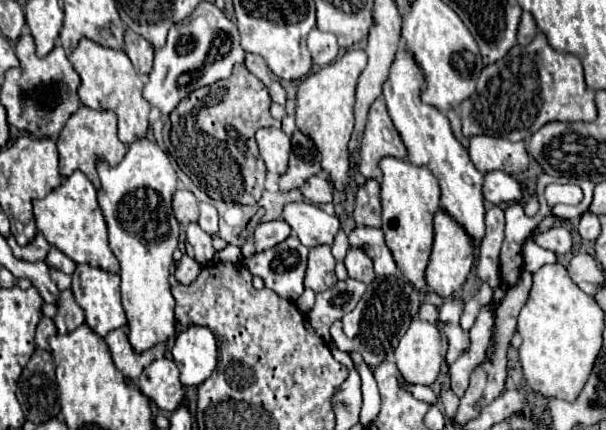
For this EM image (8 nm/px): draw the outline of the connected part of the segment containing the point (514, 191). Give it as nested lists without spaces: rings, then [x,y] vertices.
[[[493,170],[483,176],[483,196],[491,204],[505,204],[523,200],[525,192],[519,180],[501,170]]]

